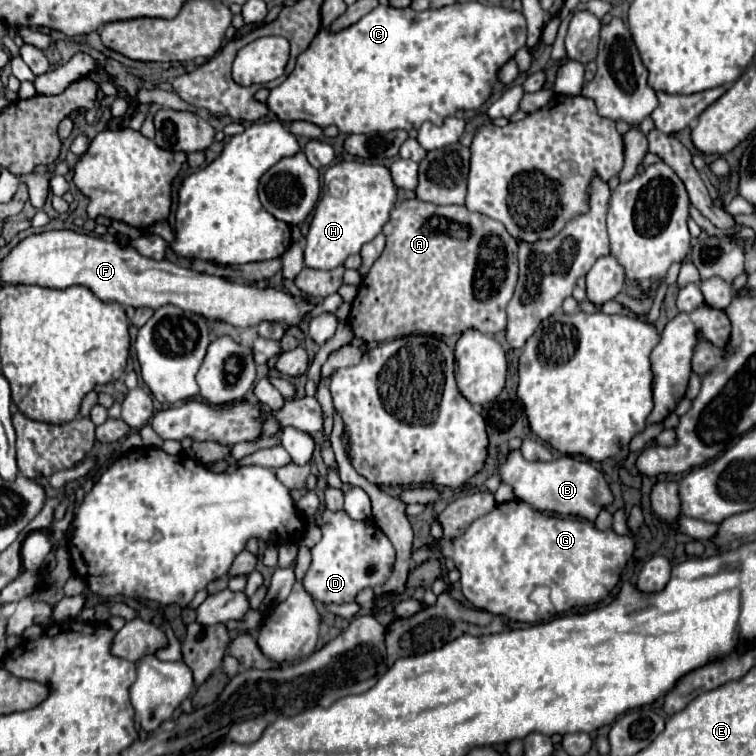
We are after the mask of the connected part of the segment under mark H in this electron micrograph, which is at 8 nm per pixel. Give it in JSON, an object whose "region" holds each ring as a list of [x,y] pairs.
{"region":[[[355,160],[329,166],[323,176],[323,196],[305,238],[305,266],[333,270],[341,266],[347,256],[359,254],[361,246],[381,232],[395,200],[397,188],[385,166]]]}

